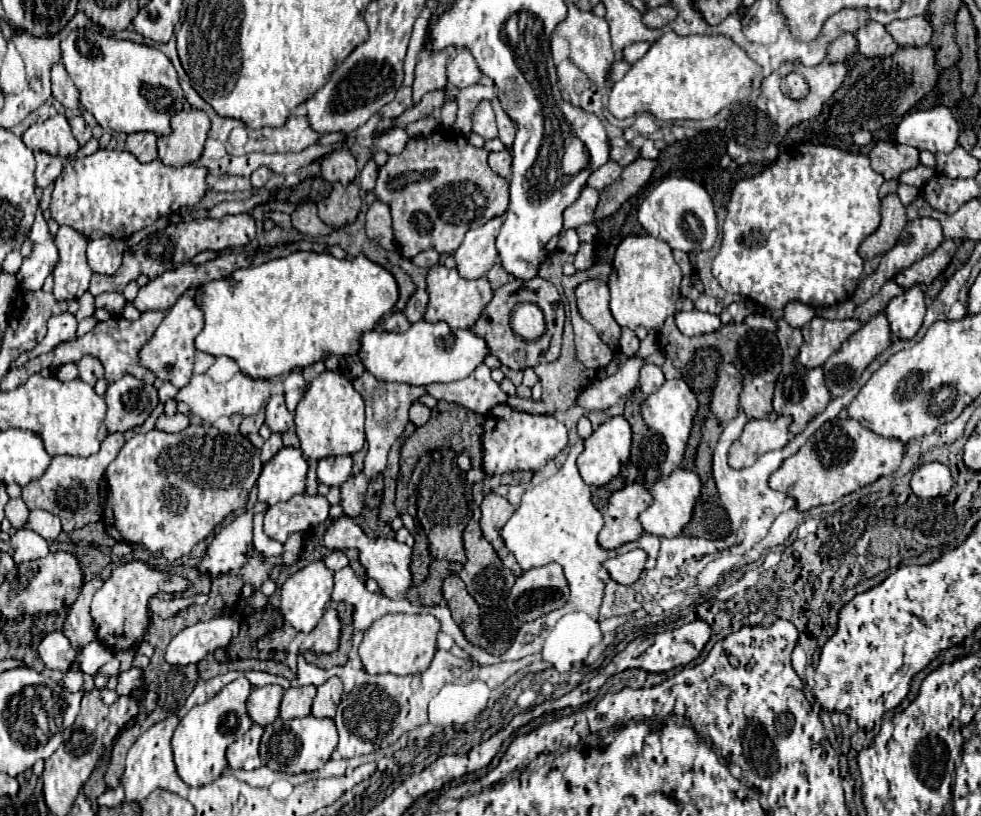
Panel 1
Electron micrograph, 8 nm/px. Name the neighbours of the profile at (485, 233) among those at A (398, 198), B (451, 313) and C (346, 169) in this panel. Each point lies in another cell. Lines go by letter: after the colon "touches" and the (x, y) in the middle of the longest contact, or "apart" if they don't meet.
A: touches (476, 225)
B: touches (468, 279)
C: apart

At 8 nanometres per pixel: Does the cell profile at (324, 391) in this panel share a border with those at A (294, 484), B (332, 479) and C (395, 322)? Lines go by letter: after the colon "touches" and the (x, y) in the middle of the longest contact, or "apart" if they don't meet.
A: touches (303, 454)
B: touches (333, 455)
C: apart

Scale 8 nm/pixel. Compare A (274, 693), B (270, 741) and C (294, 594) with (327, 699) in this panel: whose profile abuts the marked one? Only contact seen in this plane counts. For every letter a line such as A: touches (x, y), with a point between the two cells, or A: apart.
A: apart
B: touches (321, 717)
C: apart

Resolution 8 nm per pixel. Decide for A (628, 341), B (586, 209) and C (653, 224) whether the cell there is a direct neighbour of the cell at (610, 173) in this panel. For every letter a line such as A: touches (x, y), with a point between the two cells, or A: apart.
A: apart
B: touches (593, 188)
C: apart

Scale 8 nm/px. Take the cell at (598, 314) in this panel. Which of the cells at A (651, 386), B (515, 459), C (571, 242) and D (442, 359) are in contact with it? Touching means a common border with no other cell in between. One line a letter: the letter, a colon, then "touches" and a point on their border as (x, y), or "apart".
A: apart
B: apart
C: apart
D: apart

